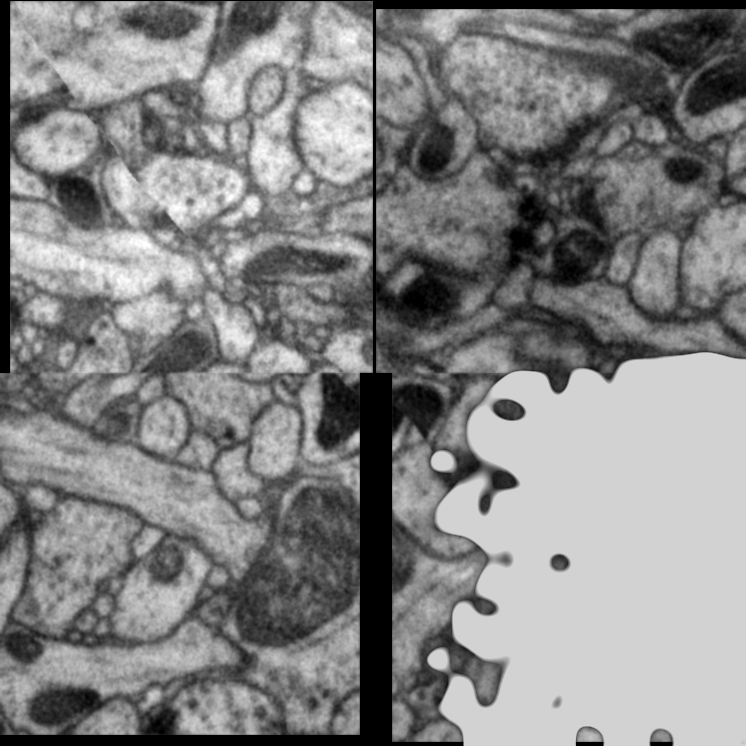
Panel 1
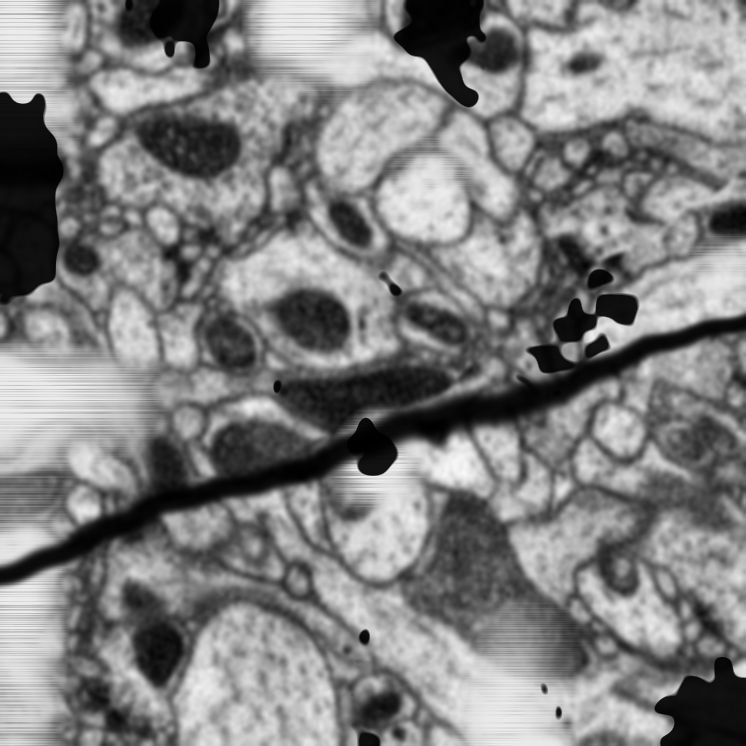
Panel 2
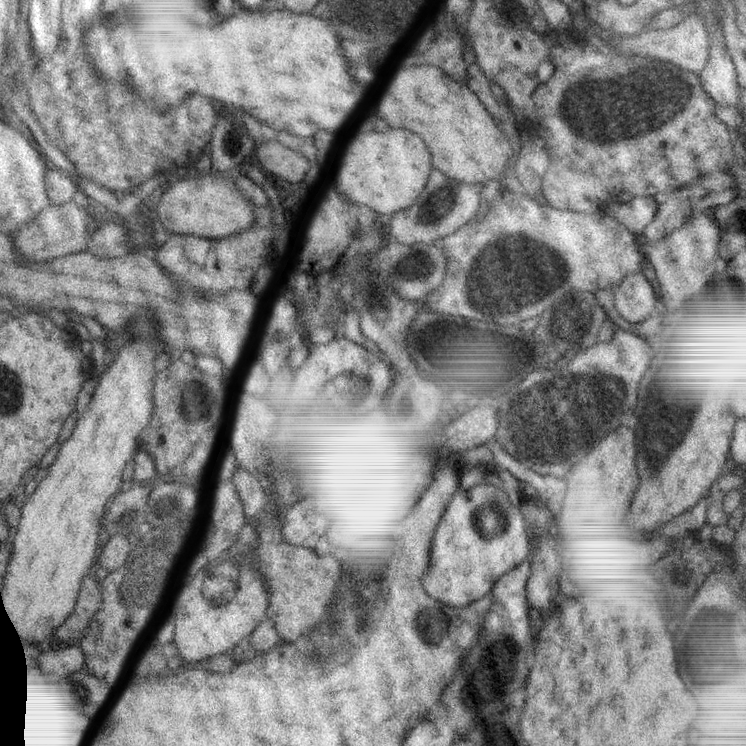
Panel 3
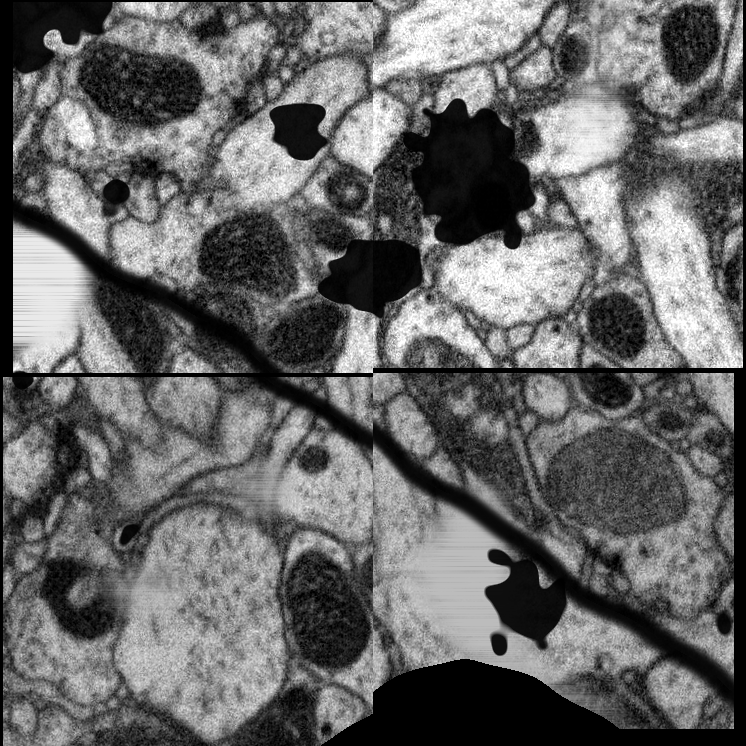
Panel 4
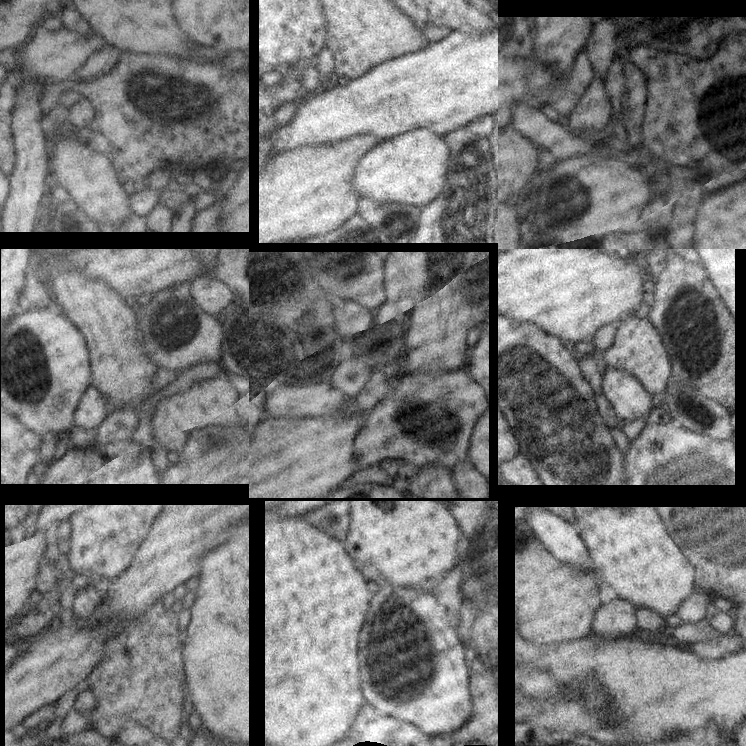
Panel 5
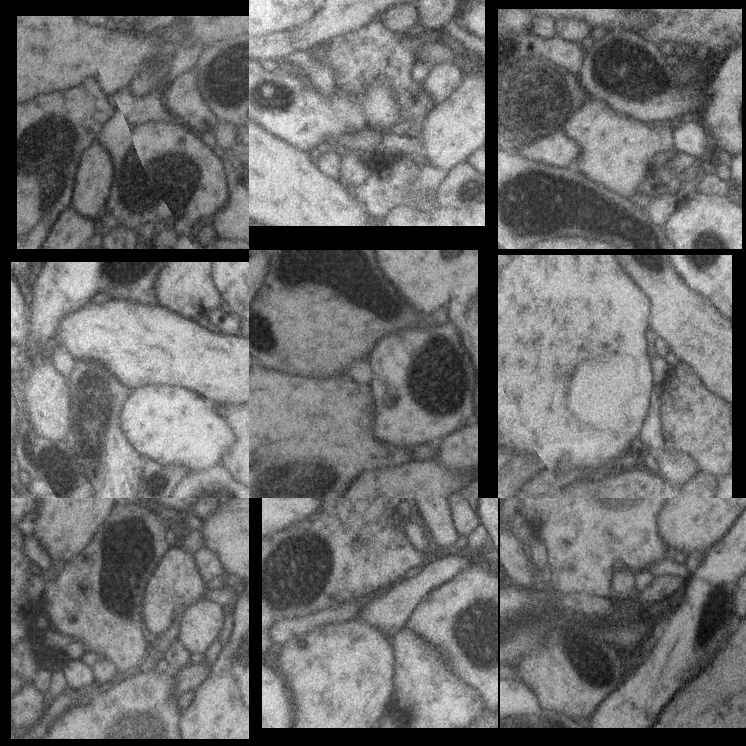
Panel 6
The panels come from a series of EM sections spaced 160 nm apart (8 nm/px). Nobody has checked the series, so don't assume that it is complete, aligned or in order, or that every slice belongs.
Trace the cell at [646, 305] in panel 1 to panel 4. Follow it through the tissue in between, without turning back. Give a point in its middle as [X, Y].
[81, 219]

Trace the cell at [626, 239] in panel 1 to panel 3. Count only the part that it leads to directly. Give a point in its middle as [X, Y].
[636, 300]

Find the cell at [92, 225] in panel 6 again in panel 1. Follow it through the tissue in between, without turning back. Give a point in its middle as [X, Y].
[234, 482]

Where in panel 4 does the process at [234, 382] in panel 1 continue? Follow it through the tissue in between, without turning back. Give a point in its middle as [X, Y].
[553, 355]

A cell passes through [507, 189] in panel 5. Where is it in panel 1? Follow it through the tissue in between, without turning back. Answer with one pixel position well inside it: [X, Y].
[267, 90]

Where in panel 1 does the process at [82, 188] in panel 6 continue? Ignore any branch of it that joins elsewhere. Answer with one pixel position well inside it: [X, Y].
[276, 433]

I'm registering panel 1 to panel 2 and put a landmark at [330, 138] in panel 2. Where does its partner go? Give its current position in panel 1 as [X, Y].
[437, 87]

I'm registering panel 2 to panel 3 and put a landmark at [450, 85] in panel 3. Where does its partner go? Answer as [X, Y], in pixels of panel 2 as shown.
[337, 113]

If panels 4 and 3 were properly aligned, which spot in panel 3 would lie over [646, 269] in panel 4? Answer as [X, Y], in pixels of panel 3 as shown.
[170, 346]

